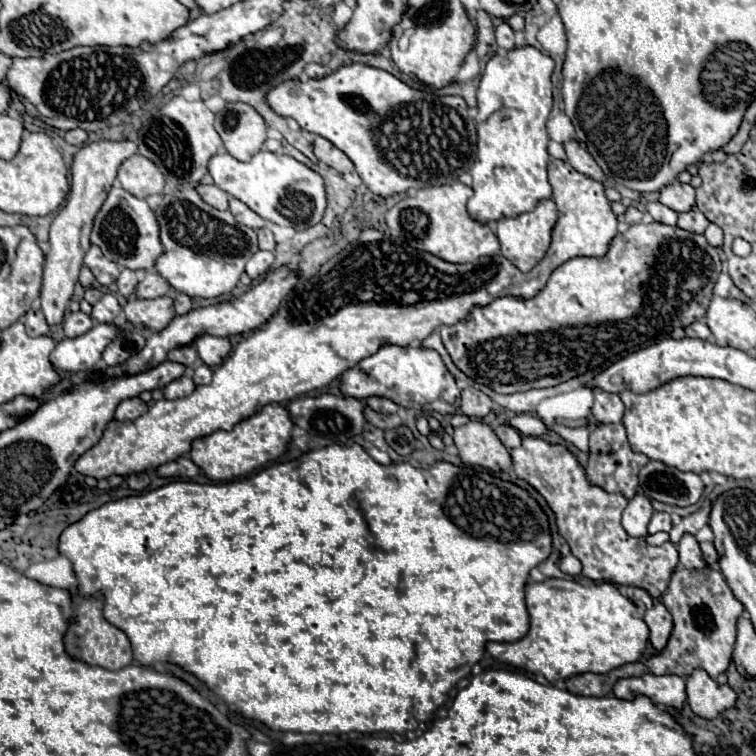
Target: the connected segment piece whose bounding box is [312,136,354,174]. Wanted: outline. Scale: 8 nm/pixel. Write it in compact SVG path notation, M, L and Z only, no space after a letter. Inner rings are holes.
M322 136L314 138L312 150L314 150L314 156L318 158L318 162L334 168L340 174L346 174L346 172L354 170L354 164L350 162L350 158L344 152L340 152L336 146L332 146L332 142L328 142Z

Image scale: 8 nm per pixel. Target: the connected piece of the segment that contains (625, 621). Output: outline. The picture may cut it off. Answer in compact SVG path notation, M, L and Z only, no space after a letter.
M546 578L544 582L528 582L526 584L526 604L530 612L530 630L518 642L488 642L486 650L492 658L522 668L530 674L542 674L548 682L552 680L566 680L576 674L596 672L606 674L618 666L638 662L650 638L650 630L642 618L636 614L636 604L620 594L620 590L612 582L592 582L592 584L578 584L576 580L558 580Z

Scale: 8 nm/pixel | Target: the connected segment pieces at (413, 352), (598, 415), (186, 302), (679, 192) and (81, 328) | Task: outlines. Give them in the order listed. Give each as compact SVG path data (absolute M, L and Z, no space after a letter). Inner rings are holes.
M382 346L374 356L364 358L354 368L342 374L340 390L344 396L352 398L368 398L372 394L392 398L392 402L404 408L416 408L426 412L440 412L440 414L456 414L460 408L460 388L456 386L454 376L444 366L442 358L436 350L428 348L400 348L400 346Z
M594 390L592 414L600 424L618 424L622 422L622 416L624 416L624 404L618 394Z
M178 294L178 296L174 298L174 308L176 308L178 314L190 312L190 310L192 310L192 298L186 296L186 294Z
M674 180L670 186L660 190L660 198L658 198L664 206L676 210L678 214L684 210L694 208L696 200L694 200L694 188L690 184L682 184L678 180Z
M70 312L64 318L64 334L68 338L76 338L76 336L88 332L92 326L94 326L94 322L84 312Z

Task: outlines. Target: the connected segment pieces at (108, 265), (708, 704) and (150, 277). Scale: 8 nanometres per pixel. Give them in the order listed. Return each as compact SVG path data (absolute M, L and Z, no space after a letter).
M92 246L92 248L86 252L86 256L84 256L84 266L88 266L88 268L94 272L96 280L98 280L100 284L104 284L104 286L110 286L110 284L118 278L118 274L120 274L120 266L118 266L116 262L108 260L98 246Z
M702 668L686 678L686 694L692 712L702 718L716 718L736 702L736 692L730 686L716 684L716 680Z
M150 270L146 274L146 278L136 286L138 298L158 298L168 292L170 292L170 284L156 270Z

